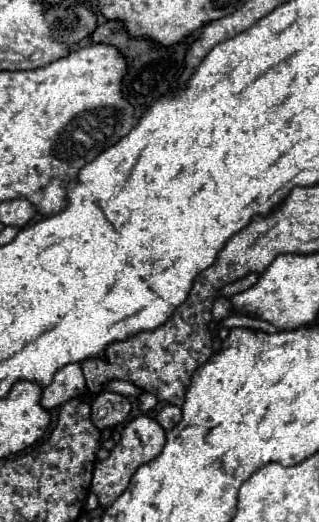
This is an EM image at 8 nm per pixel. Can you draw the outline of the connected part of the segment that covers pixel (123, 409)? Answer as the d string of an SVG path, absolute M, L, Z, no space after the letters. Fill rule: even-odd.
M102 392L92 402L90 420L98 430L104 430L104 428L112 428L112 426L122 424L126 420L128 412L130 412L130 402L122 394Z

